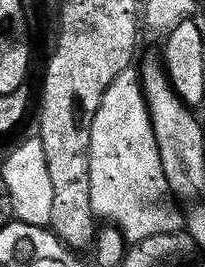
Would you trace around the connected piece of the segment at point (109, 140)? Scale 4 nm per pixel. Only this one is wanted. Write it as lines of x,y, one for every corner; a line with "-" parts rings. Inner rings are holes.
136,67
123,70
123,74
115,78
103,94
103,102
91,126
91,206
94,216
106,225
118,228
130,245
142,244
147,238
156,236
171,236
183,228
183,213
167,182
167,174
163,174
159,142
155,142
155,130
145,101
145,87

